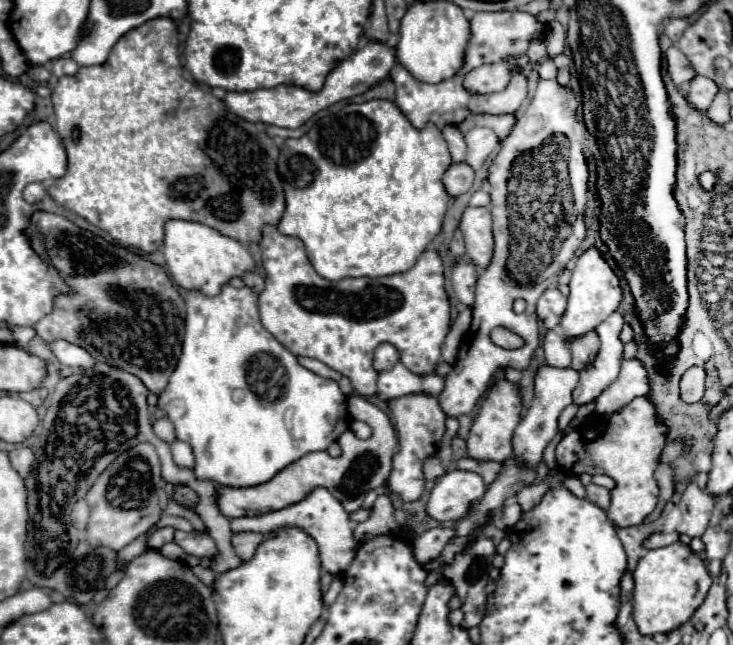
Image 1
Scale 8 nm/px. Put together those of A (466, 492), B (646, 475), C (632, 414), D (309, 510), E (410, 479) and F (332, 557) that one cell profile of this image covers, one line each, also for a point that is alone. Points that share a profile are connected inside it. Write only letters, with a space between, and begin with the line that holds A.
A
B C
D F
E

